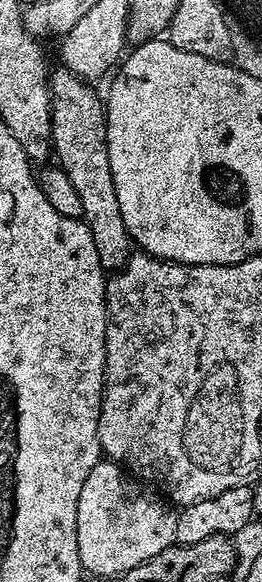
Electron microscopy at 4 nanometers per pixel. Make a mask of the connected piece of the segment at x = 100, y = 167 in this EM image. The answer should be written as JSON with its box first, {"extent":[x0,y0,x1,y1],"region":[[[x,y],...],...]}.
{"extent":[49,67,133,271],"region":[[[62,67],[52,68],[49,73],[51,87],[51,148],[54,160],[59,168],[69,175],[69,183],[81,195],[81,220],[89,227],[93,235],[93,244],[97,247],[99,262],[104,271],[120,269],[129,260],[133,252],[133,242],[125,227],[125,219],[121,219],[121,207],[117,204],[117,189],[113,187],[113,171],[109,167],[109,151],[107,150],[107,115],[105,101],[94,93],[92,86],[84,78],[73,71]]]}

